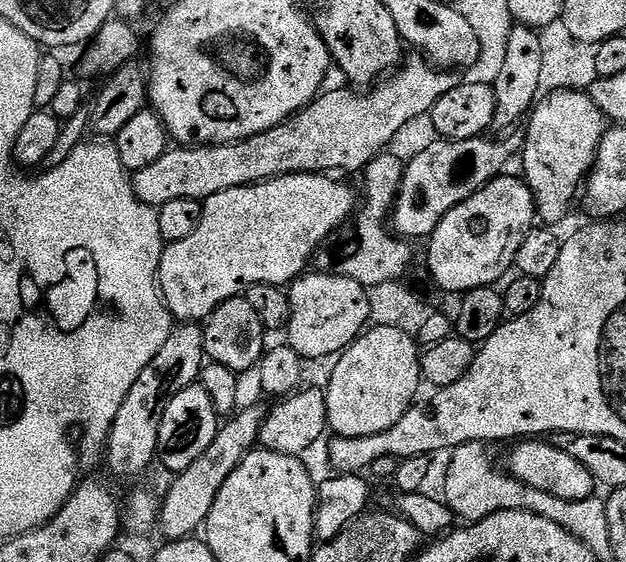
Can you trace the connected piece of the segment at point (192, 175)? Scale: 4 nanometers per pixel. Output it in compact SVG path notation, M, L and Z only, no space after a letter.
M412 56L416 57L410 58L408 62L406 62L407 60L403 62L403 65L405 64L404 69L403 65L402 67L397 68L391 75L385 76L375 87L369 88L367 91L357 91L352 87L343 87L344 89L332 90L329 88L327 91L321 92L316 96L314 100L311 101L305 109L301 109L296 116L289 117L287 121L283 121L278 127L274 127L265 133L254 135L245 141L235 141L229 145L197 145L195 147L169 148L168 152L162 155L162 159L157 159L154 163L150 163L150 167L142 167L131 174L132 187L136 192L136 198L144 205L153 207L171 203L173 199L194 199L195 201L203 203L207 201L209 197L218 195L227 189L242 187L243 185L257 185L259 181L269 181L272 177L281 177L282 175L290 175L291 173L323 173L325 175L332 175L337 172L335 169L345 169L348 173L359 174L371 161L373 161L373 159L376 158L376 156L378 156L378 154L385 152L385 150L391 146L388 144L390 144L391 141L411 123L411 121L416 121L419 117L427 118L432 112L434 103L438 103L438 99L442 99L442 95L446 95L446 91L454 91L454 87L458 84L458 77L455 72L437 71L423 56Z

